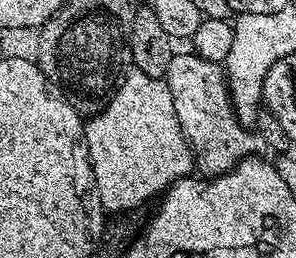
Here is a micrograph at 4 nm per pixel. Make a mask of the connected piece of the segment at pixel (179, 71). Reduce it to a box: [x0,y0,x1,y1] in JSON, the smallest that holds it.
[165,51,271,176]

